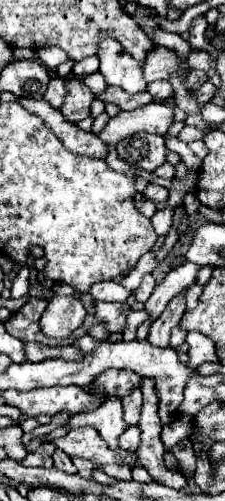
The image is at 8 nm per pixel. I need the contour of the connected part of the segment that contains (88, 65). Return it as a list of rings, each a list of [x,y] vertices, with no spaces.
[[[86,57],[82,61],[76,61],[72,67],[72,75],[76,77],[86,77],[98,71],[98,59],[96,57]]]

